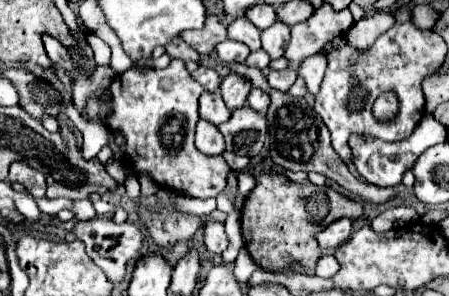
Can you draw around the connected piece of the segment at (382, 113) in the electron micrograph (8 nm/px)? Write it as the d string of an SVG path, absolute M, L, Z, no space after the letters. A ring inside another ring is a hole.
M392 92L382 94L382 96L374 102L372 112L374 112L374 116L376 116L378 120L390 120L390 118L396 116L396 112L398 112L398 100L396 100L396 96L394 96Z

